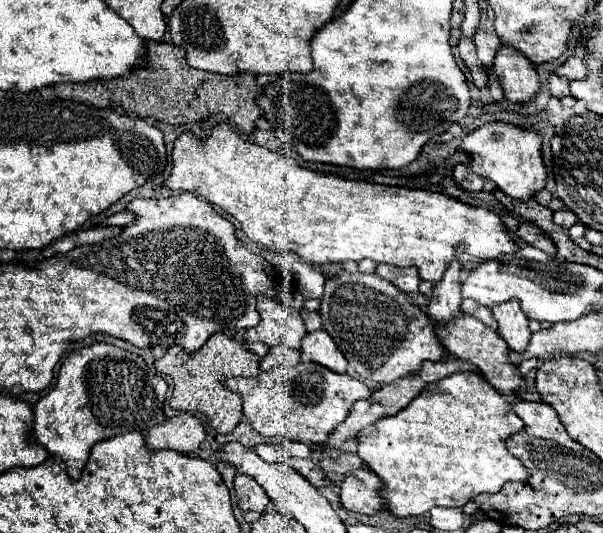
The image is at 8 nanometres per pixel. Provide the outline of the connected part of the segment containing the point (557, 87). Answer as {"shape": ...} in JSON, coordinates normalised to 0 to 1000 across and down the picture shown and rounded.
{"shape":[[[912,139],[912,143],[909,143],[909,165],[912,165],[915,180],[922,180],[922,184],[942,180],[942,154],[945,154],[945,150],[939,150],[935,143]]]}

